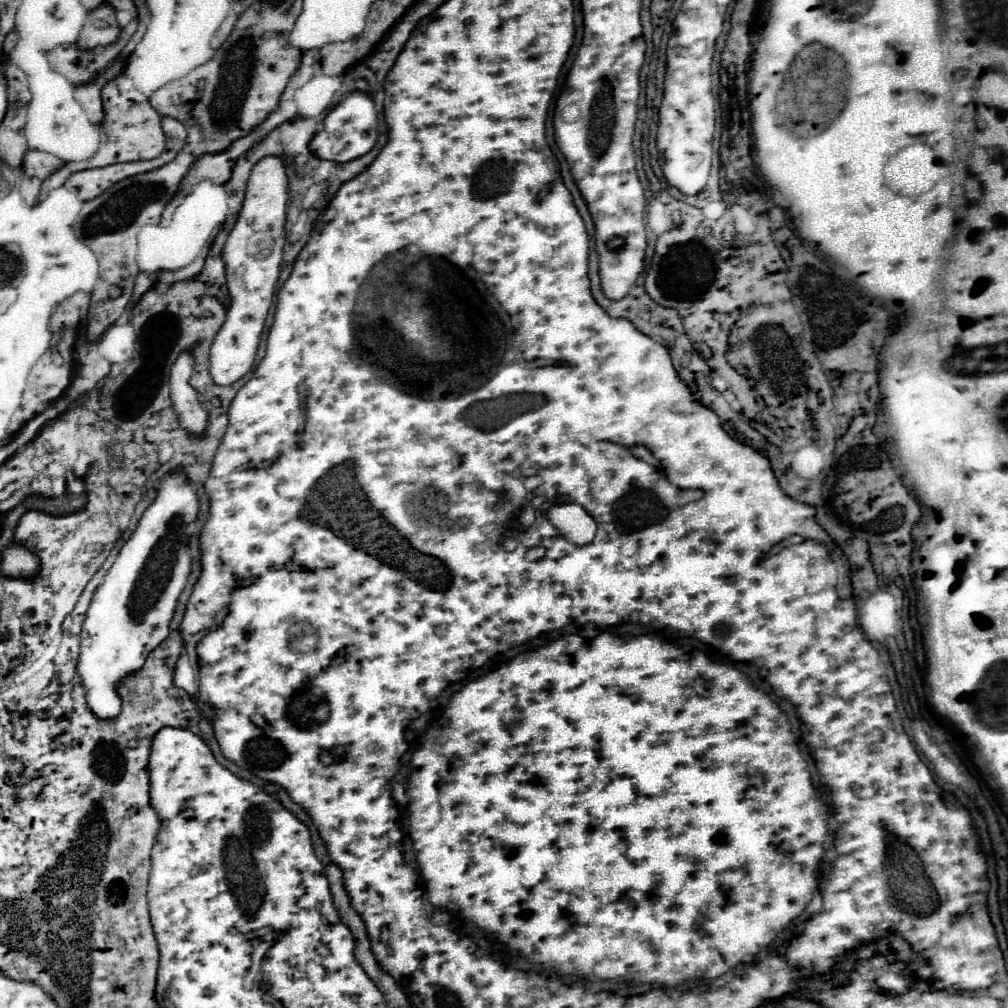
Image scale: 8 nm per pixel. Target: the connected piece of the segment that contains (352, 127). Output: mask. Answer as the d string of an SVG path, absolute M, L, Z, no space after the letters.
M350 93L346 99L342 99L324 119L324 131L316 133L316 137L310 143L310 149L320 159L330 159L338 163L352 161L356 157L362 157L368 153L376 139L378 139L378 113L372 99L366 93Z

